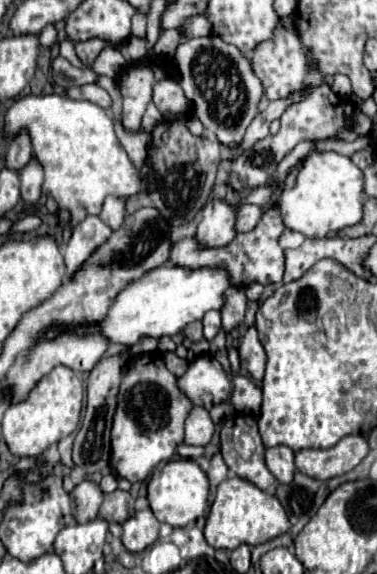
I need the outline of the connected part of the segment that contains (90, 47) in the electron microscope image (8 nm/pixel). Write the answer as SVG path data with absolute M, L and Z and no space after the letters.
M93 38L93 40L85 40L85 42L75 42L75 52L83 62L93 64L95 58L99 56L99 52L107 46L113 46L113 44L107 40L101 40L101 38Z

